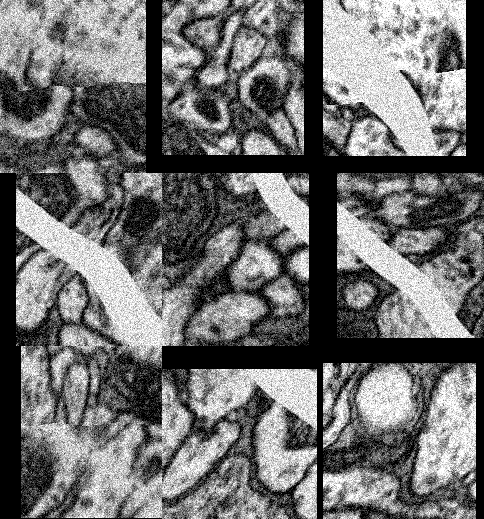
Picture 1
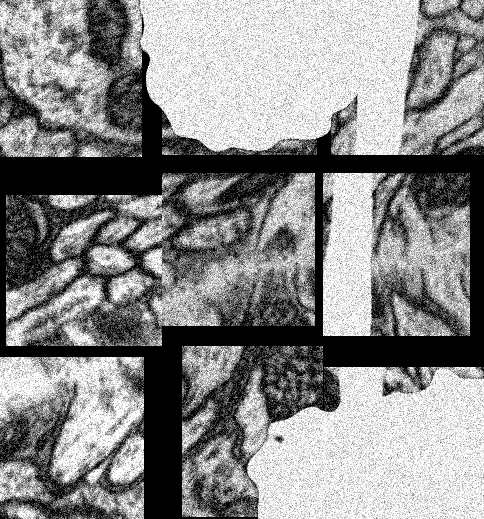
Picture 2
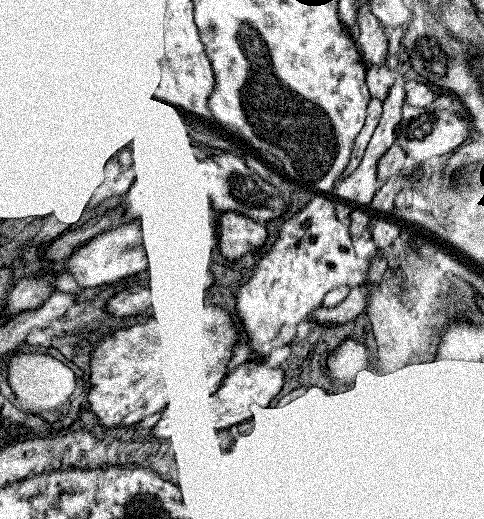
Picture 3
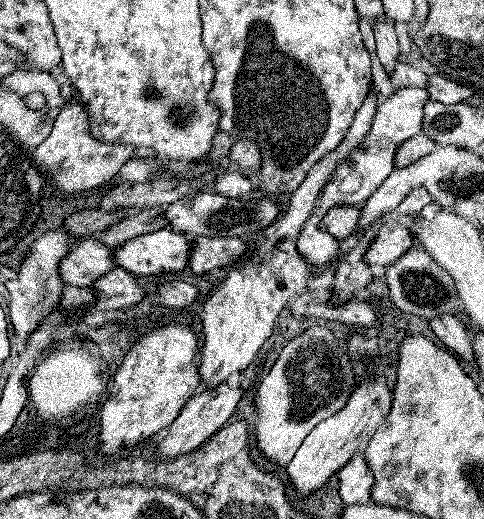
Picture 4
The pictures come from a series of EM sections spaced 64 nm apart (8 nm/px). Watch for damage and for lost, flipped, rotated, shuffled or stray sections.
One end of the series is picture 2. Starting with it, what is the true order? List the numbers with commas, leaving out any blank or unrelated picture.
2, 1, 4, 3

